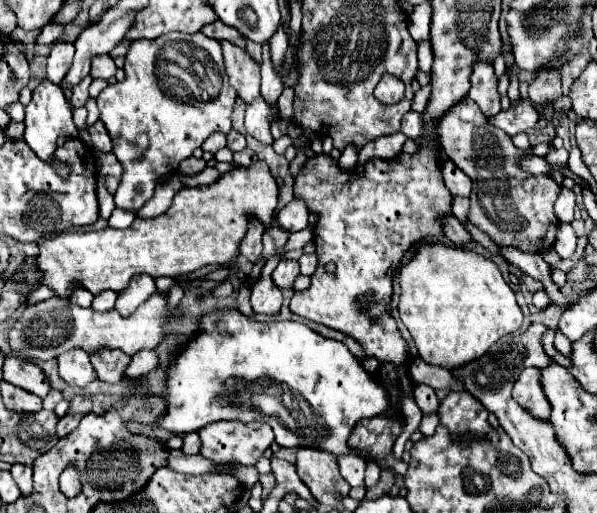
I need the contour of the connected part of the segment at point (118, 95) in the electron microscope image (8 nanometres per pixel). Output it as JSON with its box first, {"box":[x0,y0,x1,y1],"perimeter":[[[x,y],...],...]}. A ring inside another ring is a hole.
{"box":[97,32,237,212],"perimeter":[[[173,32],[173,34],[167,34],[165,38],[157,40],[159,44],[155,40],[145,40],[145,38],[133,42],[131,48],[129,48],[129,52],[127,52],[127,56],[125,56],[125,80],[121,80],[117,84],[109,84],[97,96],[97,106],[99,106],[99,112],[101,112],[101,120],[103,120],[109,136],[111,136],[111,142],[113,142],[113,154],[117,156],[117,160],[123,166],[121,182],[119,182],[119,188],[115,192],[115,204],[117,204],[117,208],[123,208],[123,210],[129,210],[129,212],[137,212],[153,196],[155,184],[161,178],[169,176],[169,172],[175,172],[177,166],[179,166],[179,162],[183,162],[185,158],[189,158],[193,154],[193,150],[199,148],[209,134],[213,134],[213,132],[225,132],[227,134],[231,130],[231,112],[233,112],[233,104],[235,104],[237,92],[233,92],[233,86],[229,84],[219,44],[213,38],[207,38],[205,34],[197,32],[195,34],[195,46],[191,46],[191,40],[189,40],[189,46],[185,44],[185,50],[187,50],[185,52],[185,50],[181,50],[177,46],[179,38],[185,38],[185,36],[181,32]],[[197,46],[203,46],[203,50],[197,52],[195,50]],[[175,50],[177,52],[181,50],[185,58],[191,54],[193,56],[193,66],[203,66],[203,78],[199,78],[201,86],[197,90],[193,90],[189,86],[189,82],[177,78],[171,84],[171,92],[165,92],[163,84],[161,84],[161,78],[155,76],[157,66],[167,66],[169,62],[173,62],[175,66],[181,66],[181,64],[177,64]]]}

